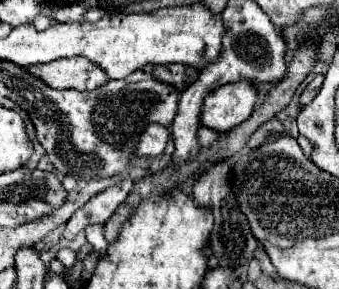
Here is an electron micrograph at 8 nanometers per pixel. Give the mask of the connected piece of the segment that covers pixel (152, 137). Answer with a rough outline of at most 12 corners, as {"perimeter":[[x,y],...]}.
{"perimeter":[[148,125],[138,139],[136,155],[156,157],[170,139],[164,125]]}

